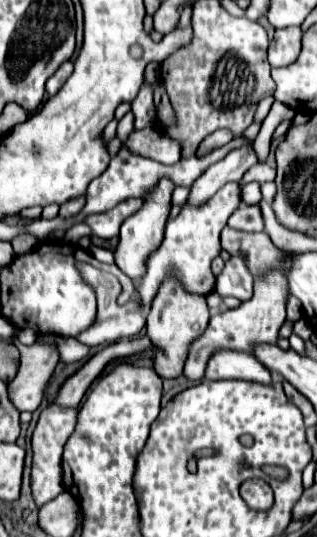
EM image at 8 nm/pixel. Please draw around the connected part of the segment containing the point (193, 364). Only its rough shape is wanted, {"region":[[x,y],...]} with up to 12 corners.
{"region":[[269,272],[251,300],[211,316],[185,362],[203,380],[219,350],[253,354],[275,344],[285,322],[287,280]]}

